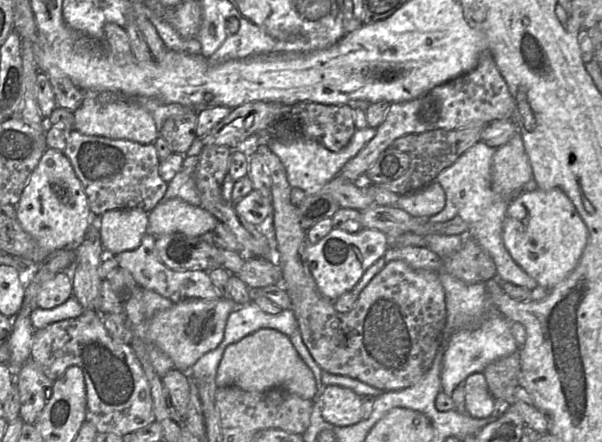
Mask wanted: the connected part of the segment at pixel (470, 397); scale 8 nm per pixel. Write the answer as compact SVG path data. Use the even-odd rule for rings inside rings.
M473 373L463 382L465 388L466 413L474 418L491 416L495 399L488 389L483 373Z

